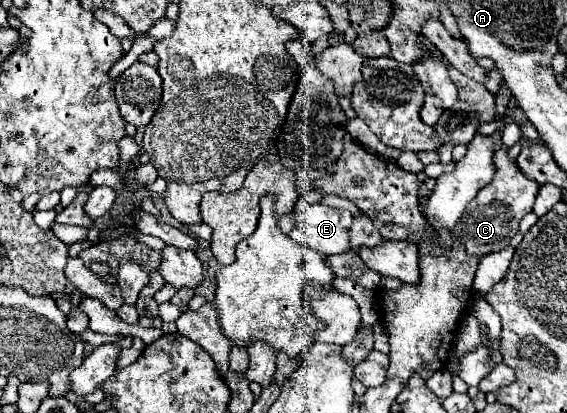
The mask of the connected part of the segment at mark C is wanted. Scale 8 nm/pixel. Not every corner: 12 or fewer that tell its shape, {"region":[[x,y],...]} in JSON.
{"region":[[505,148],[451,230],[477,258],[509,246],[539,186]]}

